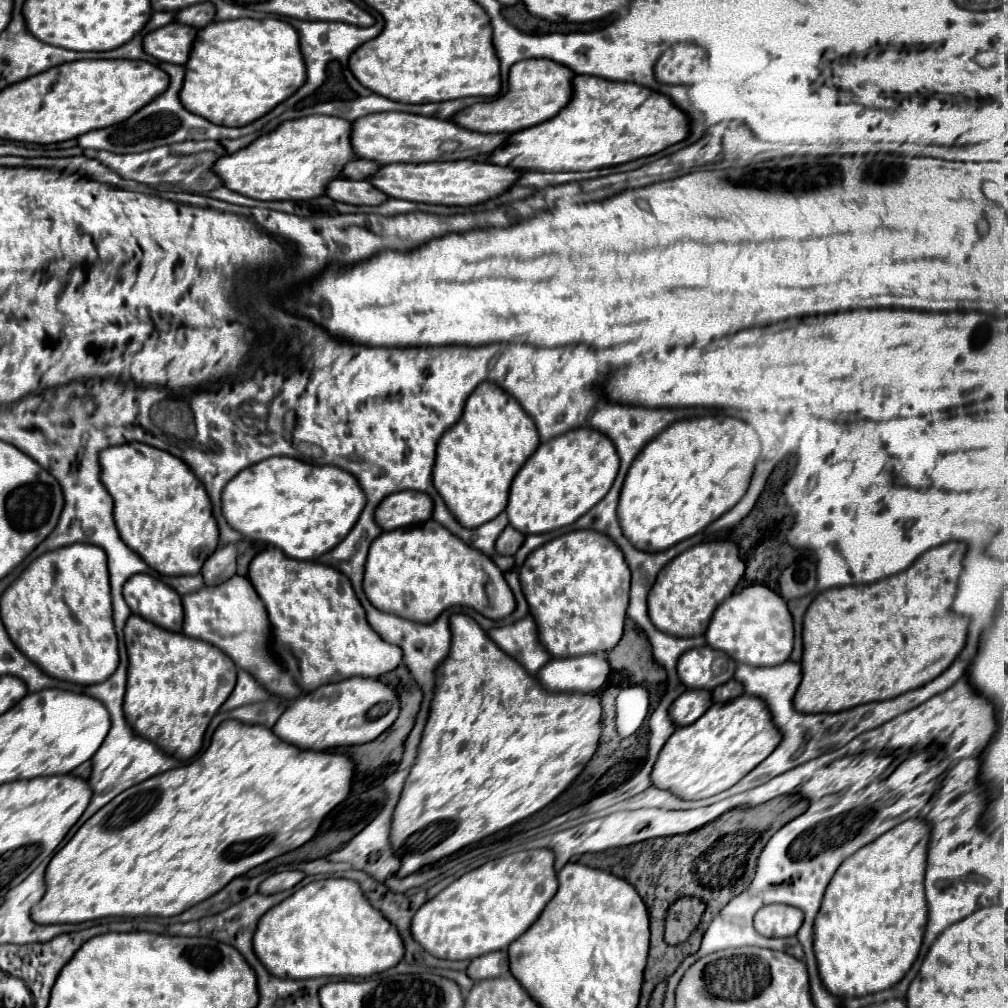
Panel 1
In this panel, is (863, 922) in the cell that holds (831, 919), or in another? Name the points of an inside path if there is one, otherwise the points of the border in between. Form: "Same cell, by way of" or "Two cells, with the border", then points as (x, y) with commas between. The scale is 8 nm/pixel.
Same cell, by way of (846, 933)

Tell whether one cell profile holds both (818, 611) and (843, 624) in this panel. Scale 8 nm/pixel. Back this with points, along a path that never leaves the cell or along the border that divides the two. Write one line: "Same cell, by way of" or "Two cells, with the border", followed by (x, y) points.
Same cell, by way of (832, 614)

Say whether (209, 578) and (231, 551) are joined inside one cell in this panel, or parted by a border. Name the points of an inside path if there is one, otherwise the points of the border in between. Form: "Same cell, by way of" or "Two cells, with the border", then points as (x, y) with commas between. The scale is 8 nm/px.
Same cell, by way of (224, 561)

